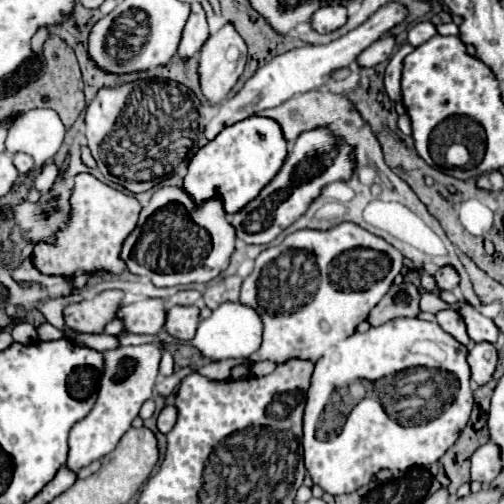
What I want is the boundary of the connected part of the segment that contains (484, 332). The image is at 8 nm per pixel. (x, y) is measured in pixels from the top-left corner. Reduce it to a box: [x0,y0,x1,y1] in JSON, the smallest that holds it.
[459,304,501,344]

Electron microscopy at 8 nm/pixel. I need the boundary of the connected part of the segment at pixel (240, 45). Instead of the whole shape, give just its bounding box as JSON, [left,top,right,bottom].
[199,22,247,106]

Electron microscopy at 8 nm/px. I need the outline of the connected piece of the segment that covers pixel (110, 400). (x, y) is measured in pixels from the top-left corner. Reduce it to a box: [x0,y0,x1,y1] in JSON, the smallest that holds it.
[67,344,161,472]

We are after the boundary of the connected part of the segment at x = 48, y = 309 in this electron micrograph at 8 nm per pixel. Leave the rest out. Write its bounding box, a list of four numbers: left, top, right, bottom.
[43,298,69,328]

